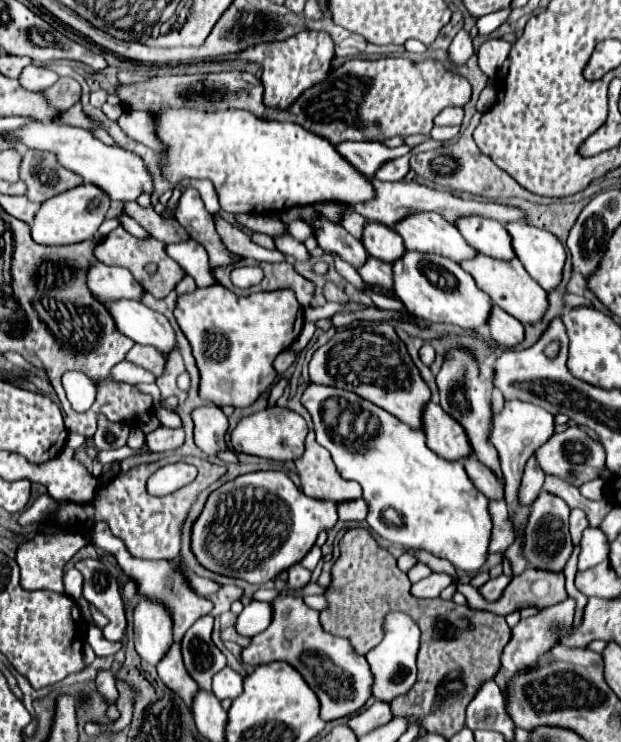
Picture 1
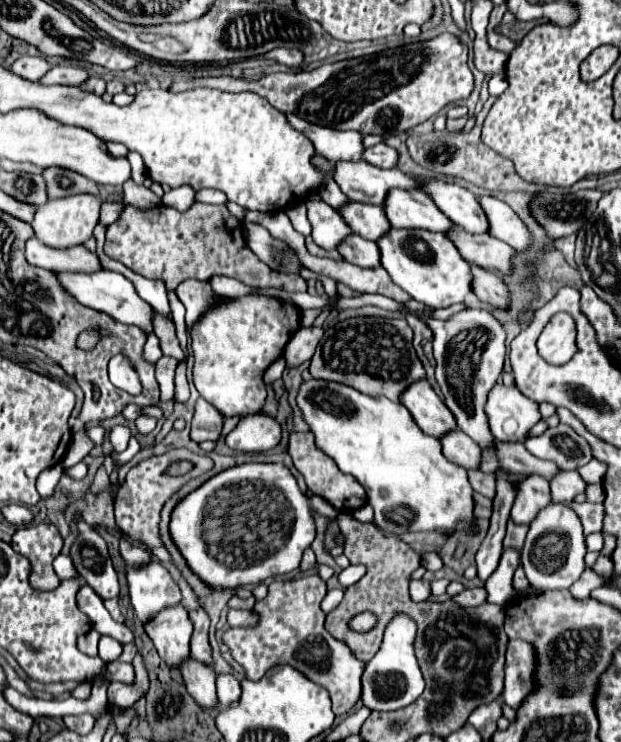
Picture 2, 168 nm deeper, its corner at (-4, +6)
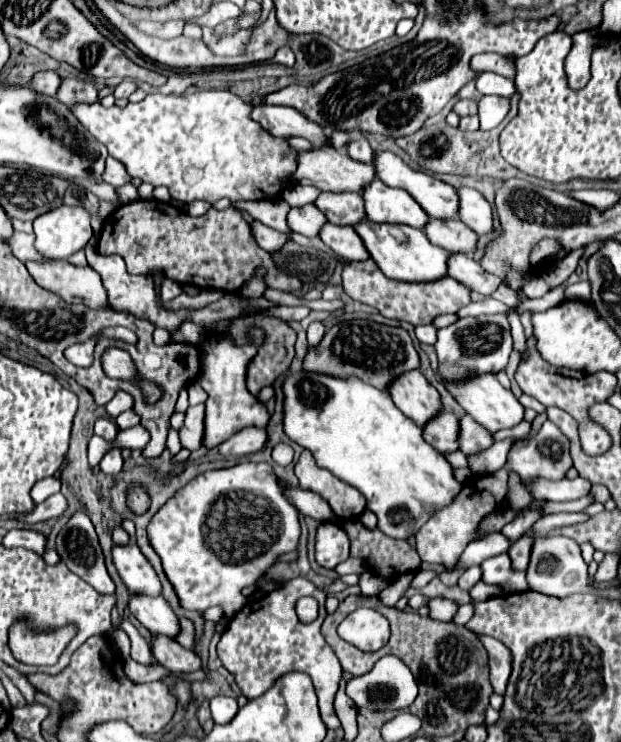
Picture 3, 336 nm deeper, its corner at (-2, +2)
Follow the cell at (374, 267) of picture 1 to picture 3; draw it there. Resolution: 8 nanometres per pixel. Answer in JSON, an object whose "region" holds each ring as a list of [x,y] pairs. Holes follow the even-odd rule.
{"region":[[[327,222],[319,238],[325,242],[325,246],[329,246],[337,256],[341,256],[347,262],[369,260],[369,252],[365,250],[365,244],[349,226],[335,226]]]}

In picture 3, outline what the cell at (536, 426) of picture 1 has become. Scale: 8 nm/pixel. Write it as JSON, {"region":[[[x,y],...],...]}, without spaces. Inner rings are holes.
{"region":[[[479,374],[475,378],[469,378],[459,384],[445,384],[447,390],[455,396],[455,400],[463,406],[467,414],[471,414],[481,426],[485,426],[491,432],[499,432],[505,428],[513,428],[523,420],[525,408],[519,404],[519,400],[513,396],[511,390],[503,388],[493,374]]]}

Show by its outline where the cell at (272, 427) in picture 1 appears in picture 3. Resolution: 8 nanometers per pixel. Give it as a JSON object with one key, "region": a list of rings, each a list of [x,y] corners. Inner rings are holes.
{"region":[[[245,428],[233,434],[229,440],[219,444],[219,454],[223,456],[245,456],[259,452],[267,442],[267,430],[265,428]]]}

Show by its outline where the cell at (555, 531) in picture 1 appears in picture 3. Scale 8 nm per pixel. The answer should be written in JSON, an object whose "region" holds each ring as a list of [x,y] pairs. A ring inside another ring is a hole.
{"region":[[[567,536],[537,538],[533,542],[531,560],[529,560],[529,568],[527,568],[527,582],[529,582],[531,590],[541,592],[541,594],[549,594],[549,596],[557,596],[557,598],[565,598],[575,592],[585,592],[585,594],[597,592],[591,586],[591,580],[587,574],[587,564],[581,556],[579,544]]]}

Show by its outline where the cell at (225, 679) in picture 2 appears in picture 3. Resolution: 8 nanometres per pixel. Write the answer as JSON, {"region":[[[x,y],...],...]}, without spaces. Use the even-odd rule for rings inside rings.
{"region":[[[217,696],[211,700],[211,714],[215,724],[225,724],[237,714],[237,702],[231,696]]]}

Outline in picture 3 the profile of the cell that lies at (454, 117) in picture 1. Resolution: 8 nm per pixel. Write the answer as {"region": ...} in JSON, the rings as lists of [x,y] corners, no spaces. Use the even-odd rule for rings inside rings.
{"region":[[[459,100],[453,106],[453,112],[457,112],[461,118],[463,116],[473,116],[473,114],[477,114],[477,102],[473,102],[473,100]]]}

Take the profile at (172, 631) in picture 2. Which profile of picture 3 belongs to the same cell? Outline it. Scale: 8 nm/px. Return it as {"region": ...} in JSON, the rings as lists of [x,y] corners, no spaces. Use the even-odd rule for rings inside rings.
{"region":[[[131,596],[129,610],[151,634],[163,634],[175,640],[177,634],[181,632],[179,618],[163,596],[157,596],[157,598]]]}

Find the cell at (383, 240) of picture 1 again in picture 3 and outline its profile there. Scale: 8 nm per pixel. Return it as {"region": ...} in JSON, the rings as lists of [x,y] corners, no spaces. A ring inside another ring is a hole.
{"region":[[[321,192],[315,200],[315,206],[327,216],[329,222],[335,226],[357,226],[357,222],[365,220],[365,206],[361,194],[353,192]]]}

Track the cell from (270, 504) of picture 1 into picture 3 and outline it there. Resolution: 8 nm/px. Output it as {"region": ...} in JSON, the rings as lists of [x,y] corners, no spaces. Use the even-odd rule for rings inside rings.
{"region":[[[265,462],[199,474],[167,500],[147,530],[181,606],[187,610],[221,606],[225,616],[245,606],[243,588],[255,586],[279,562],[279,556],[297,550],[301,538],[297,510],[283,494],[279,476]]]}

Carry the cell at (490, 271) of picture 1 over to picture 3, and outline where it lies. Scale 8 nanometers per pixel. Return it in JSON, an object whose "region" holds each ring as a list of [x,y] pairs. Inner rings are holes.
{"region":[[[431,218],[425,226],[427,238],[439,246],[445,248],[451,254],[473,254],[477,250],[477,234],[469,230],[459,218],[453,220],[435,220]]]}

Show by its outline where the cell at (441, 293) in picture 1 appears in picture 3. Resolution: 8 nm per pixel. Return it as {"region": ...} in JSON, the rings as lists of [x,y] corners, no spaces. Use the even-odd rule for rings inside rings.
{"region":[[[369,220],[357,224],[355,230],[365,242],[365,248],[369,250],[371,258],[377,262],[377,266],[387,278],[401,282],[433,282],[437,278],[447,276],[449,252],[441,250],[439,246],[433,246],[423,230],[403,224],[375,224]]]}

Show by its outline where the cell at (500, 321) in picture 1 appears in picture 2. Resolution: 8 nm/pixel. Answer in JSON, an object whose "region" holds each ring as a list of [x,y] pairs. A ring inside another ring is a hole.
{"region":[[[471,266],[471,272],[473,272],[471,288],[481,302],[489,302],[497,308],[505,308],[509,304],[509,290],[505,288],[503,280],[499,280],[499,276],[479,266]]]}

